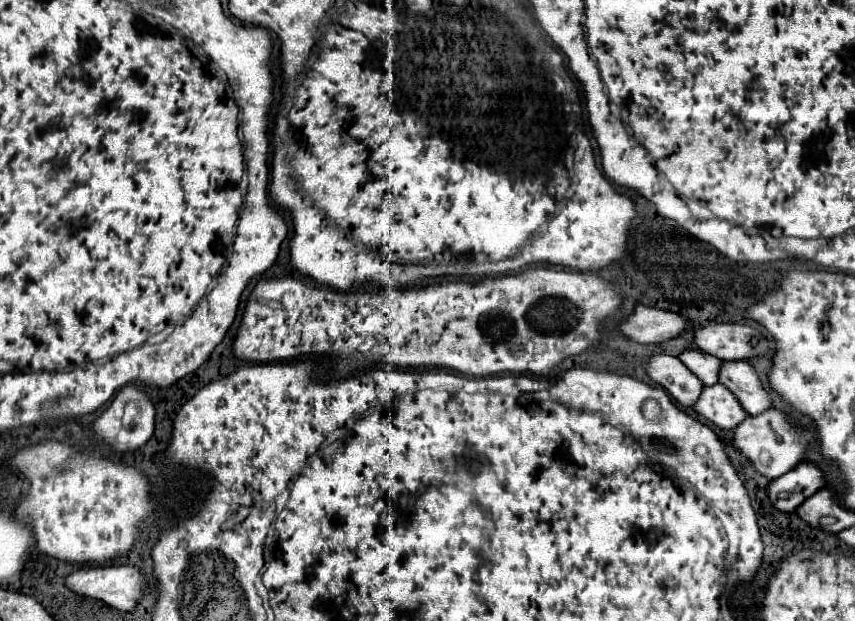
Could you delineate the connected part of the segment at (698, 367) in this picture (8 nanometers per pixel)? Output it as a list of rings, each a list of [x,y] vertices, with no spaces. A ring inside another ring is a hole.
[[[688,350],[678,356],[706,386],[714,386],[720,380],[720,368],[724,366],[724,360],[710,356],[702,350]]]

